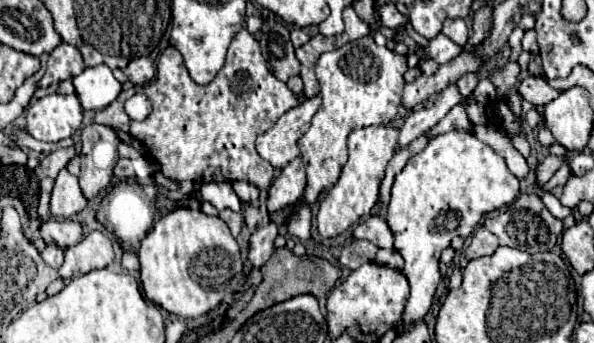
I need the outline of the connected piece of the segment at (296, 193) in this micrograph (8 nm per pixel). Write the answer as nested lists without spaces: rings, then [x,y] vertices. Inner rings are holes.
[[[298,156],[272,182],[266,198],[268,212],[282,212],[288,206],[292,206],[304,192],[304,186],[306,186],[306,172],[304,172],[304,162]]]

